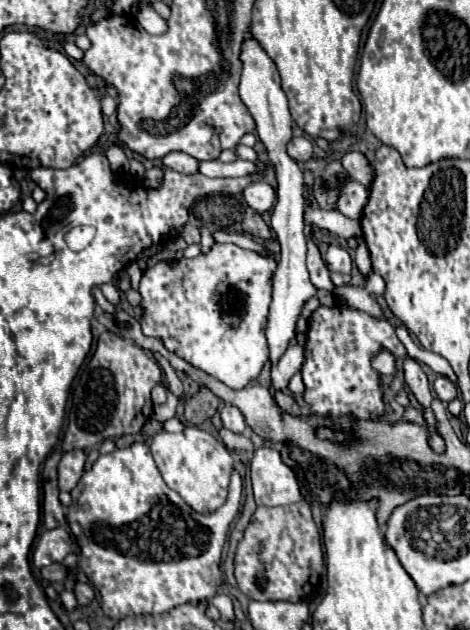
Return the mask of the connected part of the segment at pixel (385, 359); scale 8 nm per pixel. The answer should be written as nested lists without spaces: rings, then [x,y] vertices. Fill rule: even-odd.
[[[380,352],[374,360],[372,366],[382,374],[382,376],[394,376],[396,374],[396,358],[390,352]]]

